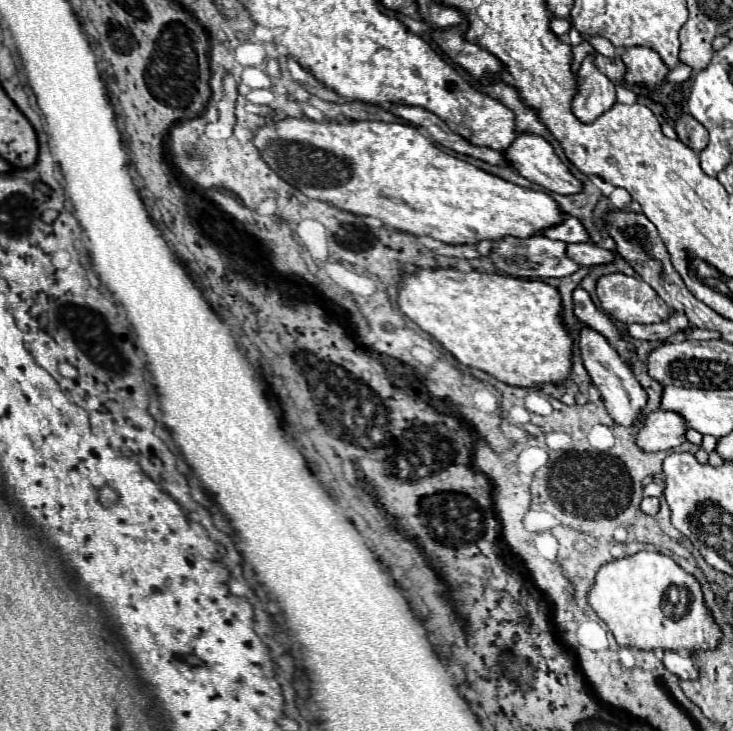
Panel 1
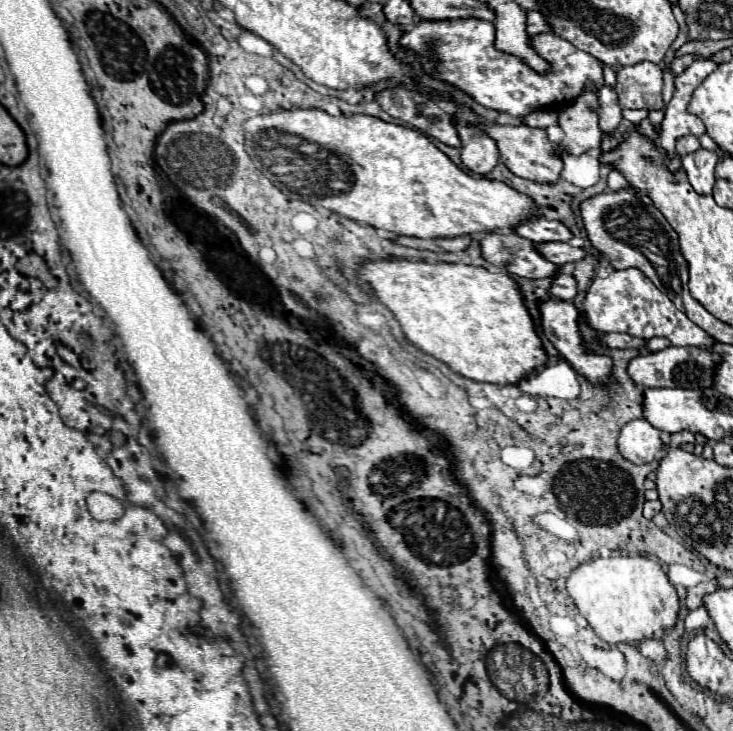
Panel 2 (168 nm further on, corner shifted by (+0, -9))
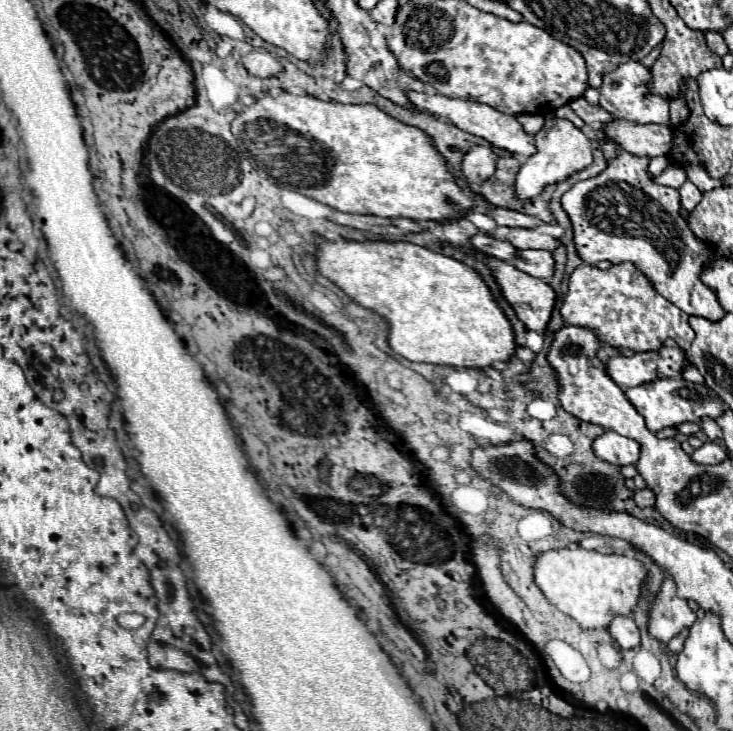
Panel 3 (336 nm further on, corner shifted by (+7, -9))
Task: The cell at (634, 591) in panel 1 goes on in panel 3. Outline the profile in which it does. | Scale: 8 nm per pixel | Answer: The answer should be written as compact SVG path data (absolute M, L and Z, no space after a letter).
M579 545L549 549L535 557L533 577L543 595L585 629L607 629L617 615L629 615L641 597L645 567L625 555L603 555Z

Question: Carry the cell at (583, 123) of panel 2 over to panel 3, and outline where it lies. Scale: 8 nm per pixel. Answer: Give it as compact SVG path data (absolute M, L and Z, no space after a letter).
M551 117L549 121L545 121L543 129L535 135L535 147L537 147L537 153L527 157L527 161L521 165L521 169L517 173L515 193L517 193L517 199L521 203L533 201L549 185L565 181L567 177L571 177L573 173L585 169L593 161L589 139L571 121L565 121L565 119Z

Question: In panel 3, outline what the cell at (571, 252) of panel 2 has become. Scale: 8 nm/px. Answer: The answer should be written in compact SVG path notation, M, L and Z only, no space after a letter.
M497 227L489 233L495 239L503 239L509 241L515 249L545 249L545 251L553 251L559 243L557 239L545 235L545 233L537 233L535 229L523 229L523 227Z

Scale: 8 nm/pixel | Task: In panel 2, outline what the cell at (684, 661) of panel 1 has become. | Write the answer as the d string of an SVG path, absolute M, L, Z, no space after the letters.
M656 637L656 639L648 639L648 641L642 641L642 643L640 643L640 653L642 653L644 657L660 663L660 665L664 665L666 659L668 659L666 649L664 649L664 645L662 645L662 641L660 641L658 637Z

